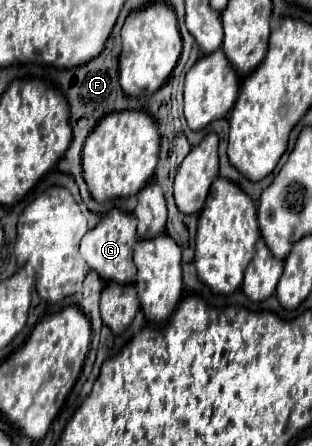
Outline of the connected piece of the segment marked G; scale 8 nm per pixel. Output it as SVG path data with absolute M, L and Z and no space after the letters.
M120 209L108 211L100 223L90 229L80 243L80 255L88 263L92 271L96 271L106 281L116 283L134 283L136 279L136 265L132 261L132 247L136 243L136 217L124 213Z

